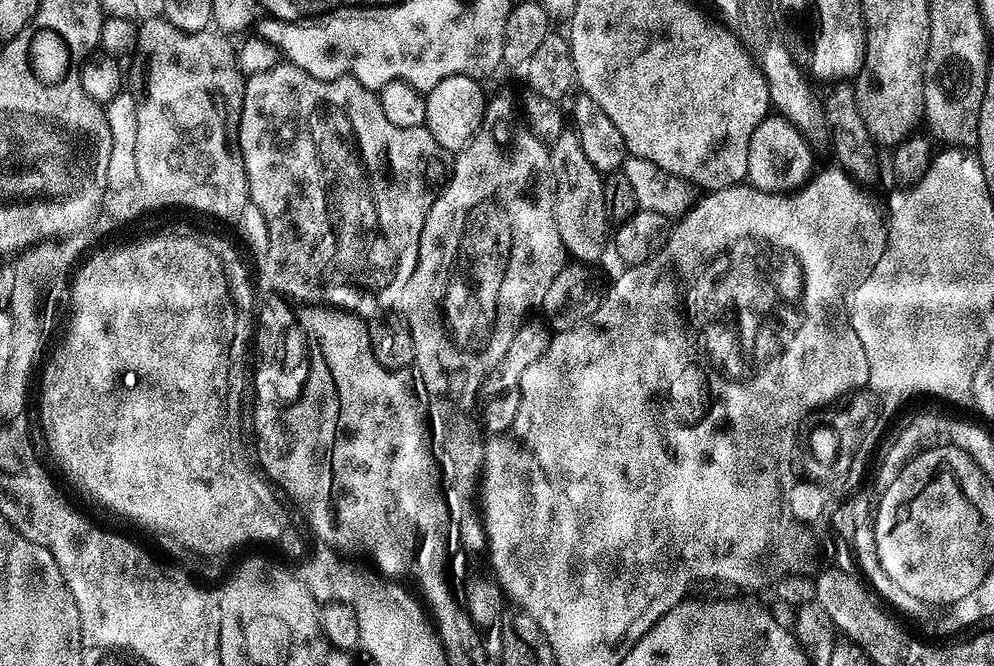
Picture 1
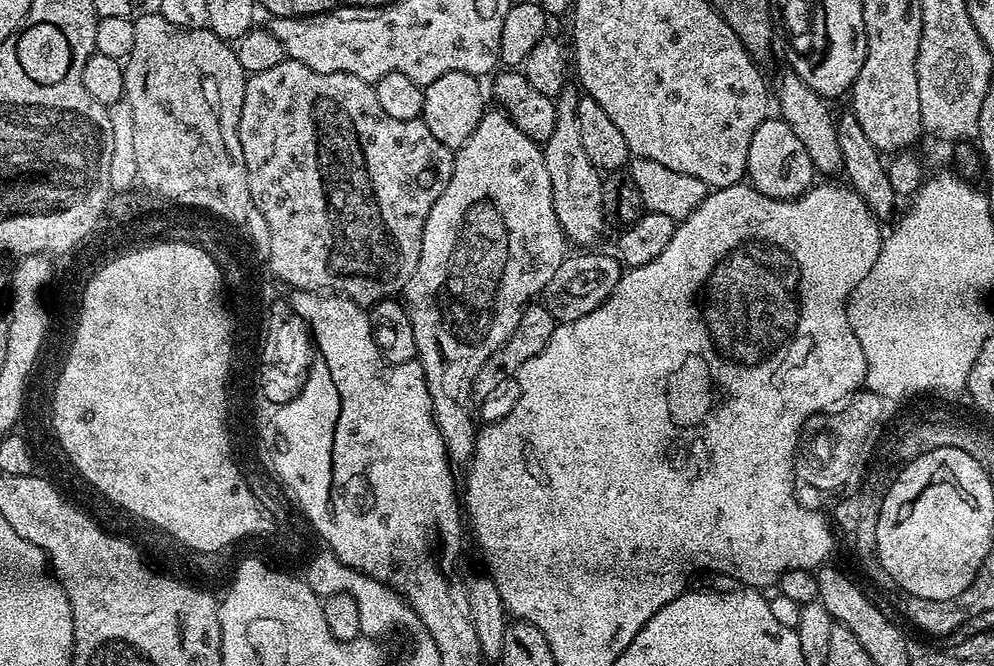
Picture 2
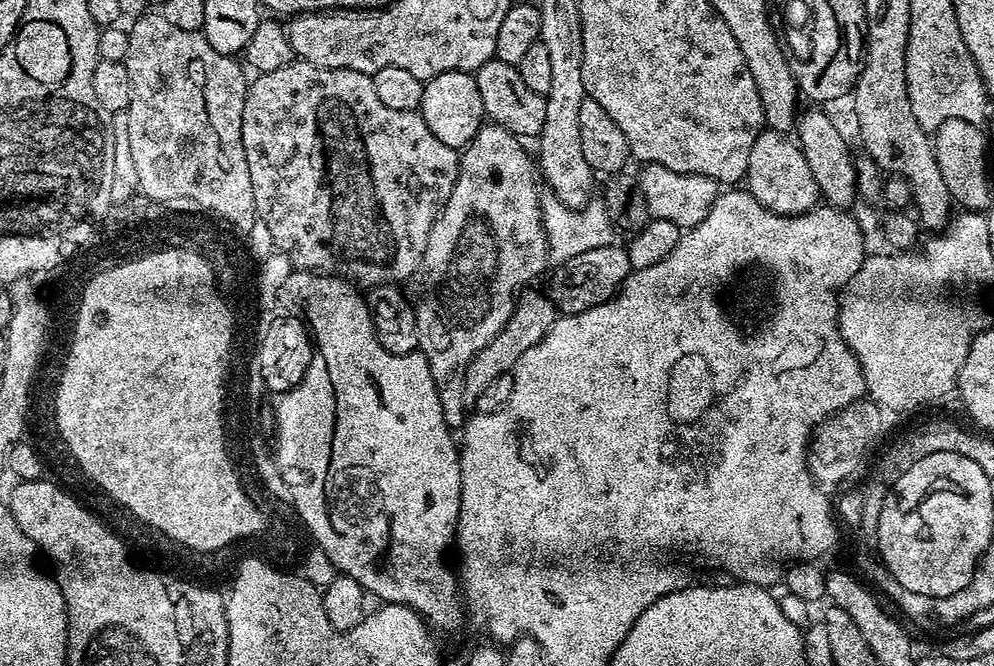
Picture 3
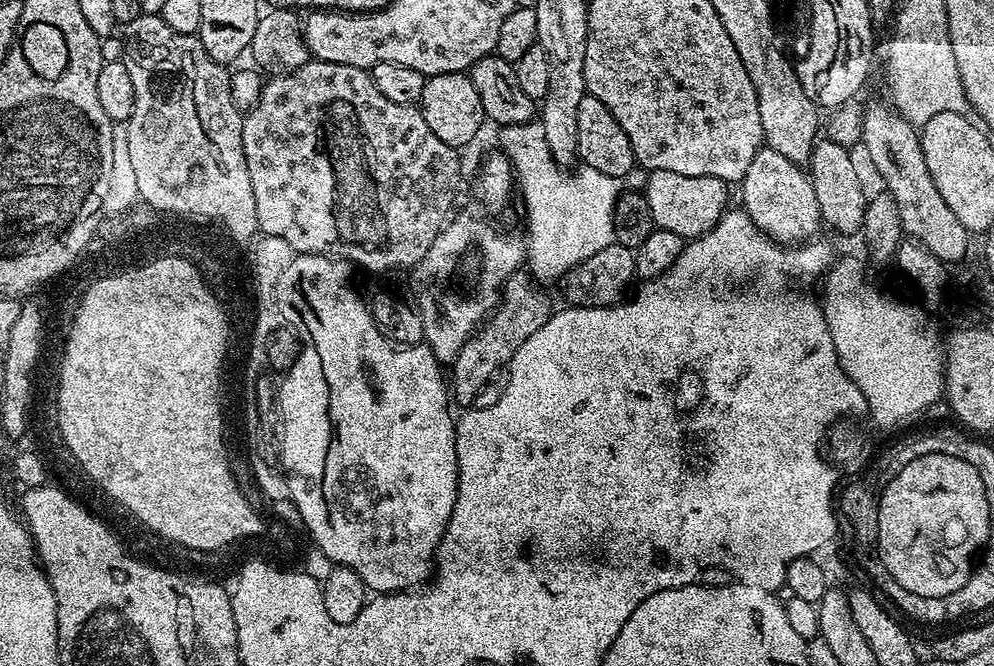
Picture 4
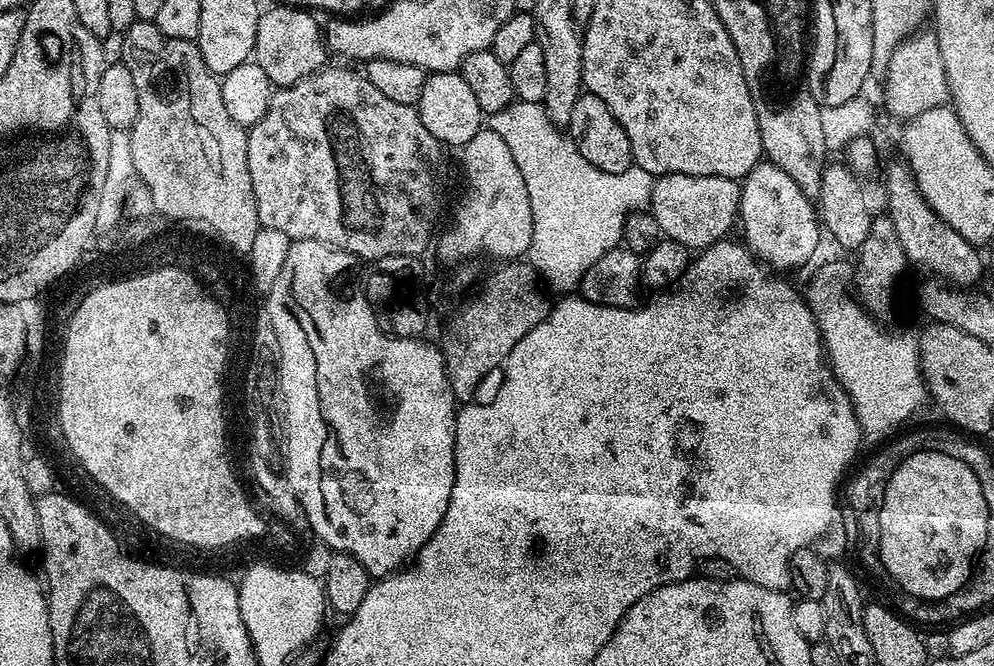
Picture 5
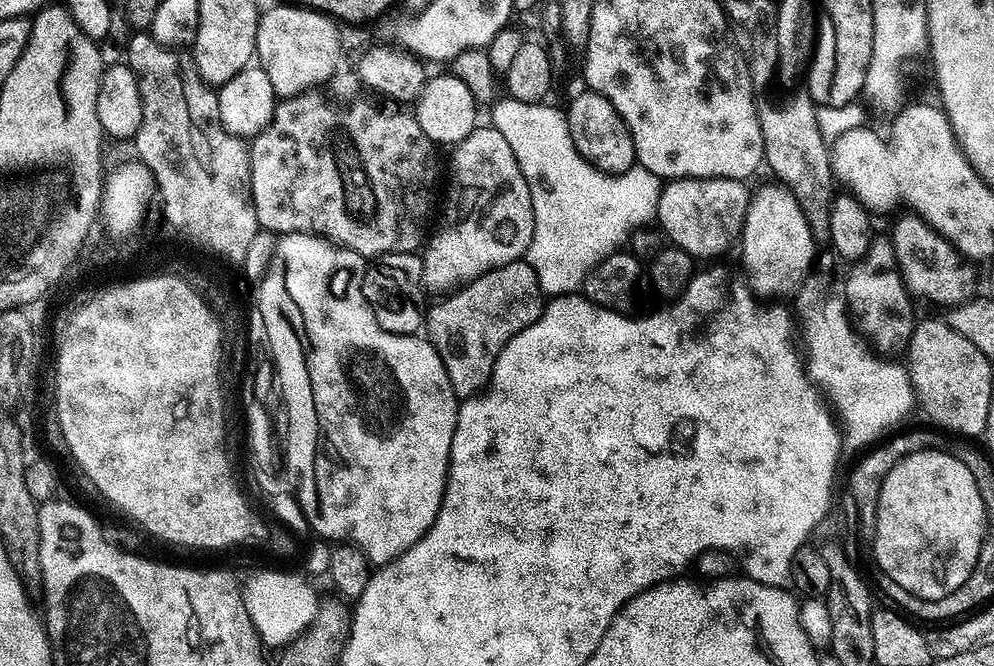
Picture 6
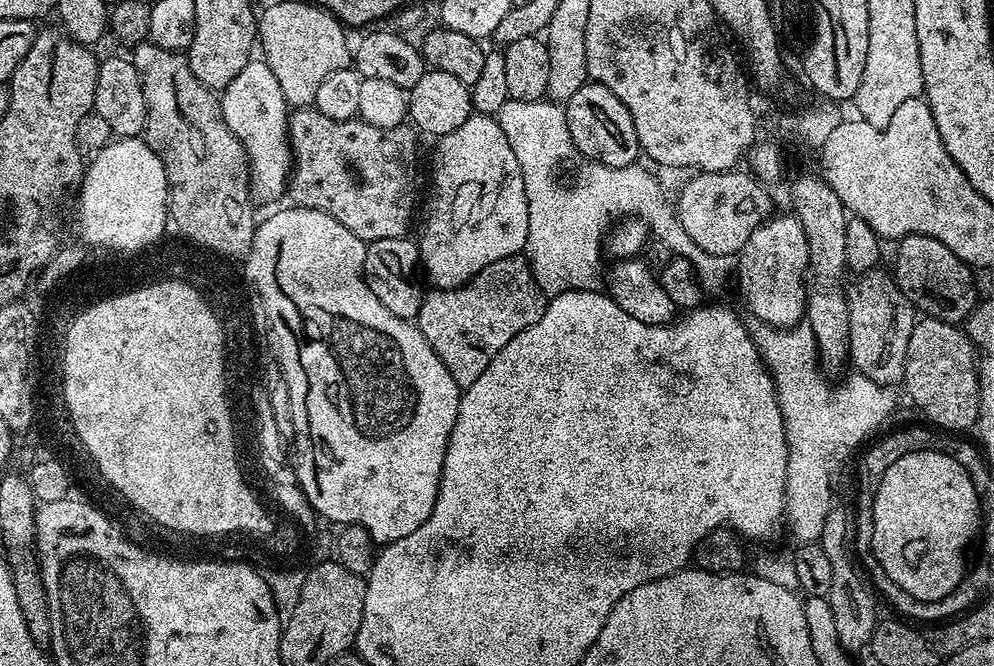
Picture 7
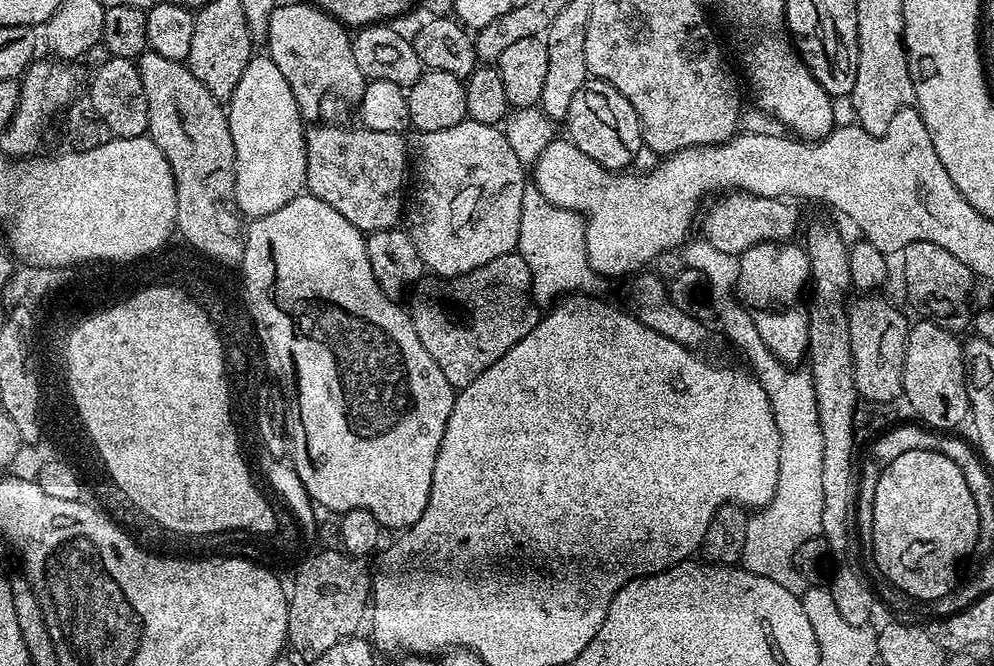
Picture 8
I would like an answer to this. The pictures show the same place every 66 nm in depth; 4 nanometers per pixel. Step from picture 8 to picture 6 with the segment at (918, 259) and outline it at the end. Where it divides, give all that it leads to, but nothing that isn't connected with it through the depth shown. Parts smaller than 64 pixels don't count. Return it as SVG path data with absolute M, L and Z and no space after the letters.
M904 214L893 226L890 239L904 284L913 297L921 296L932 304L941 304L944 310L951 310L977 295L976 272L972 269L975 267L961 256L960 251L945 236L939 236L919 216Z

